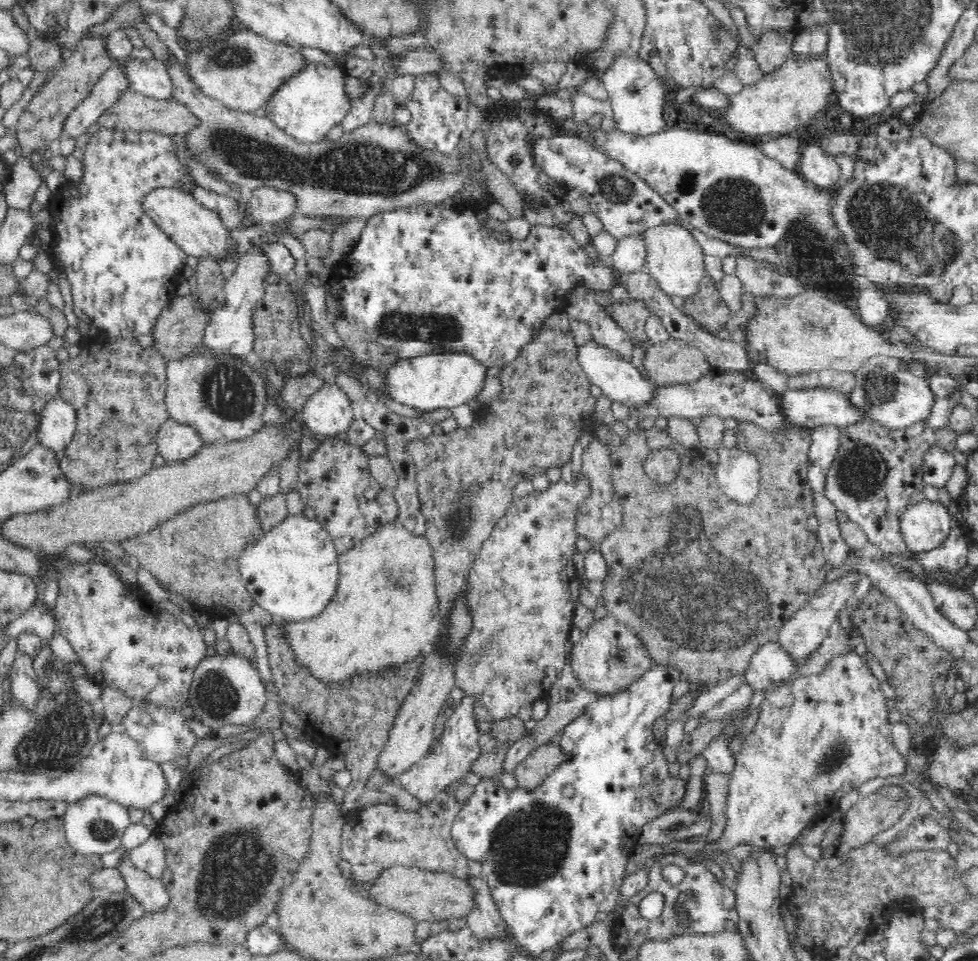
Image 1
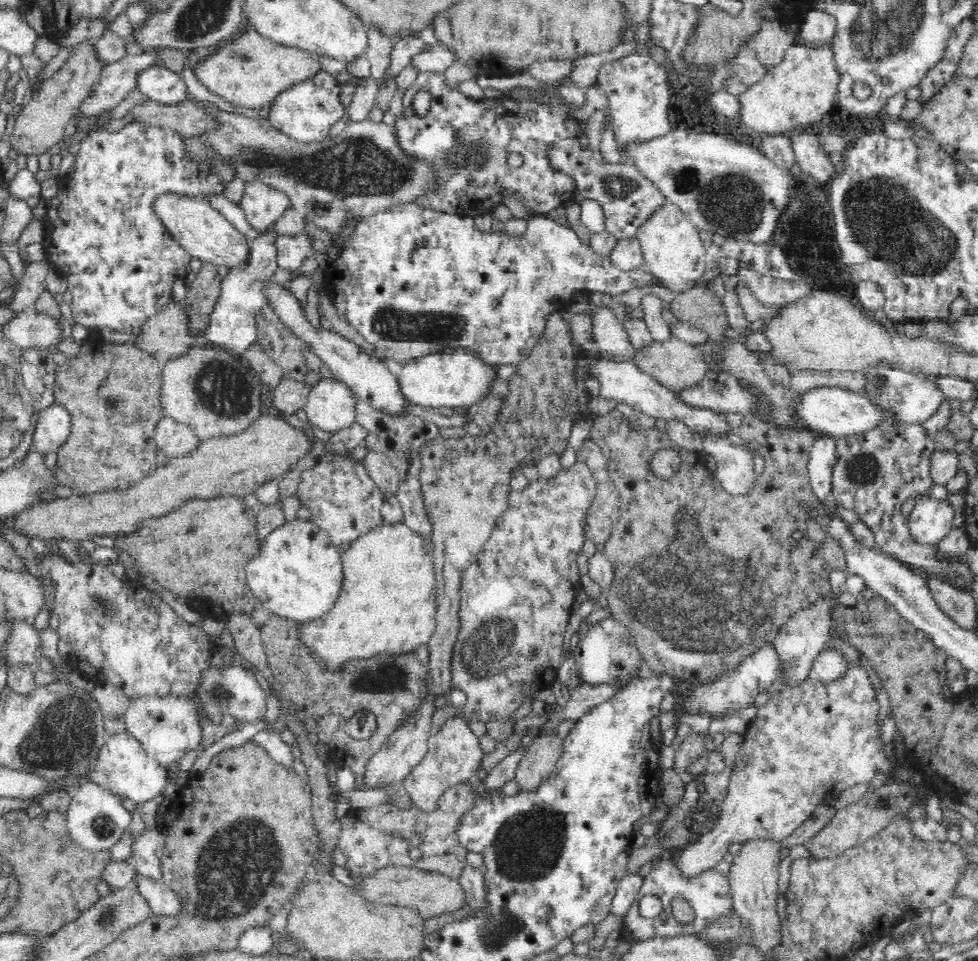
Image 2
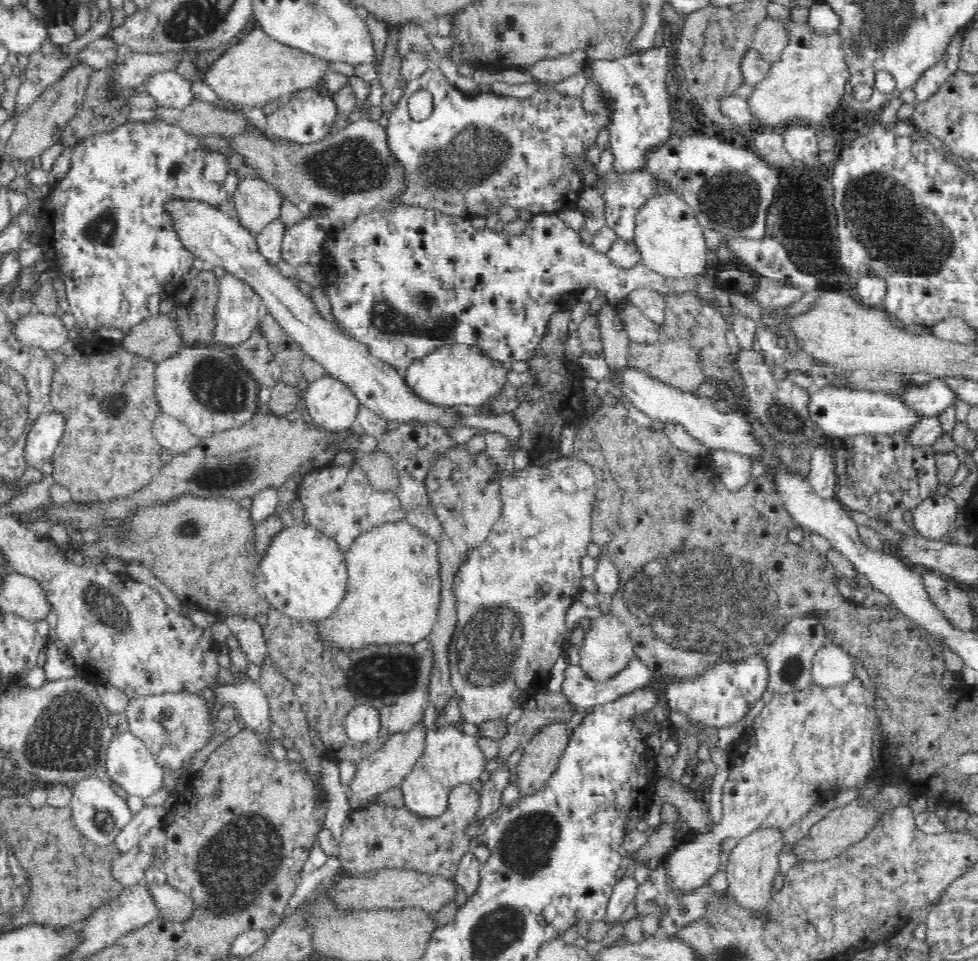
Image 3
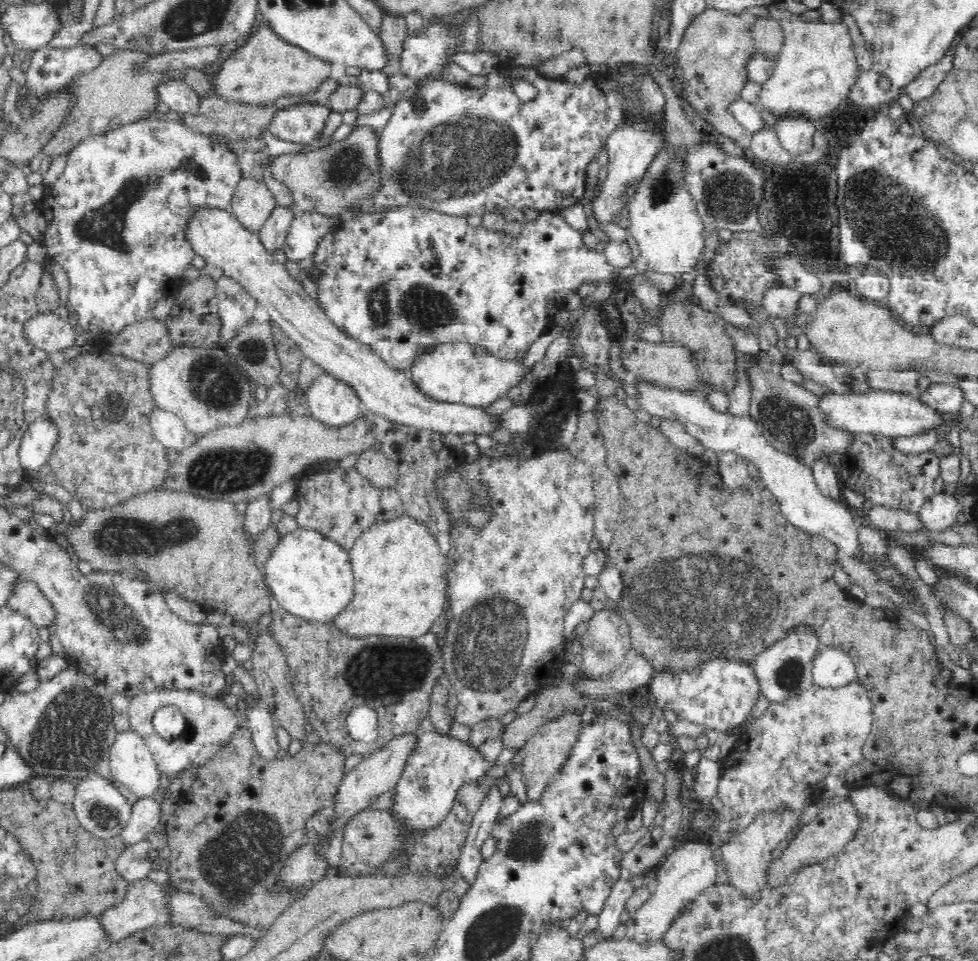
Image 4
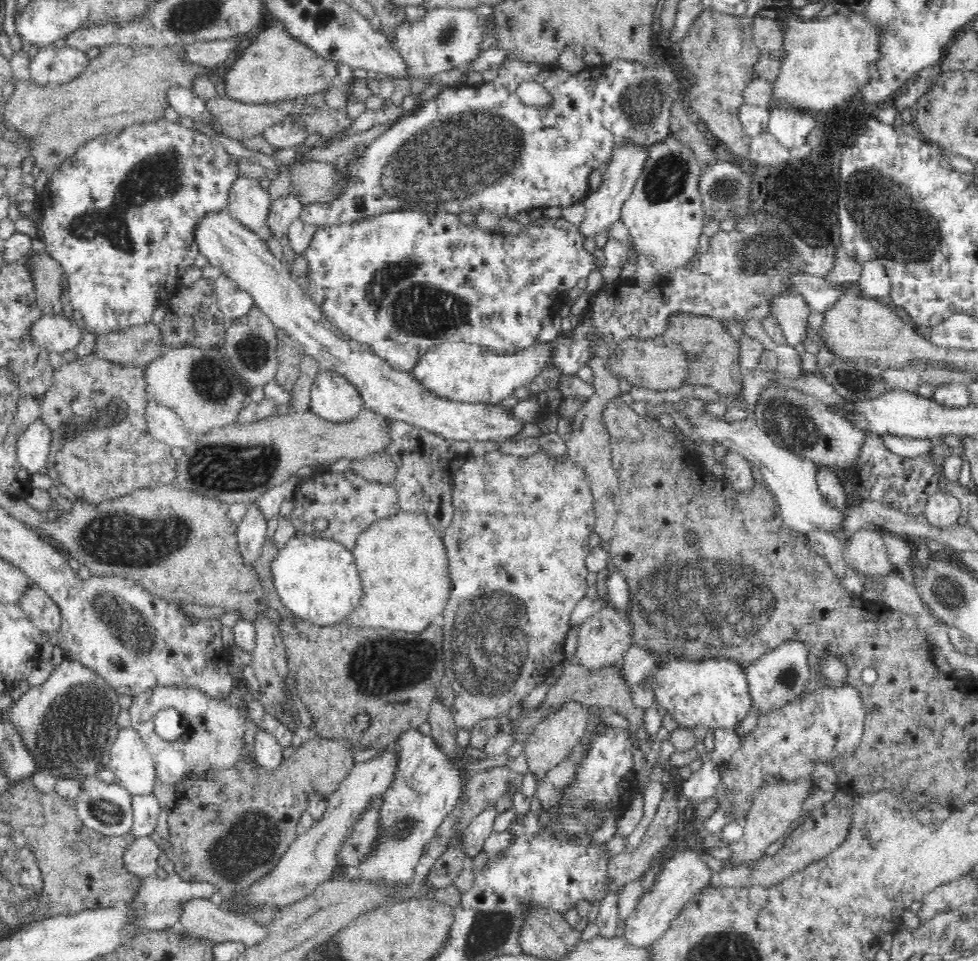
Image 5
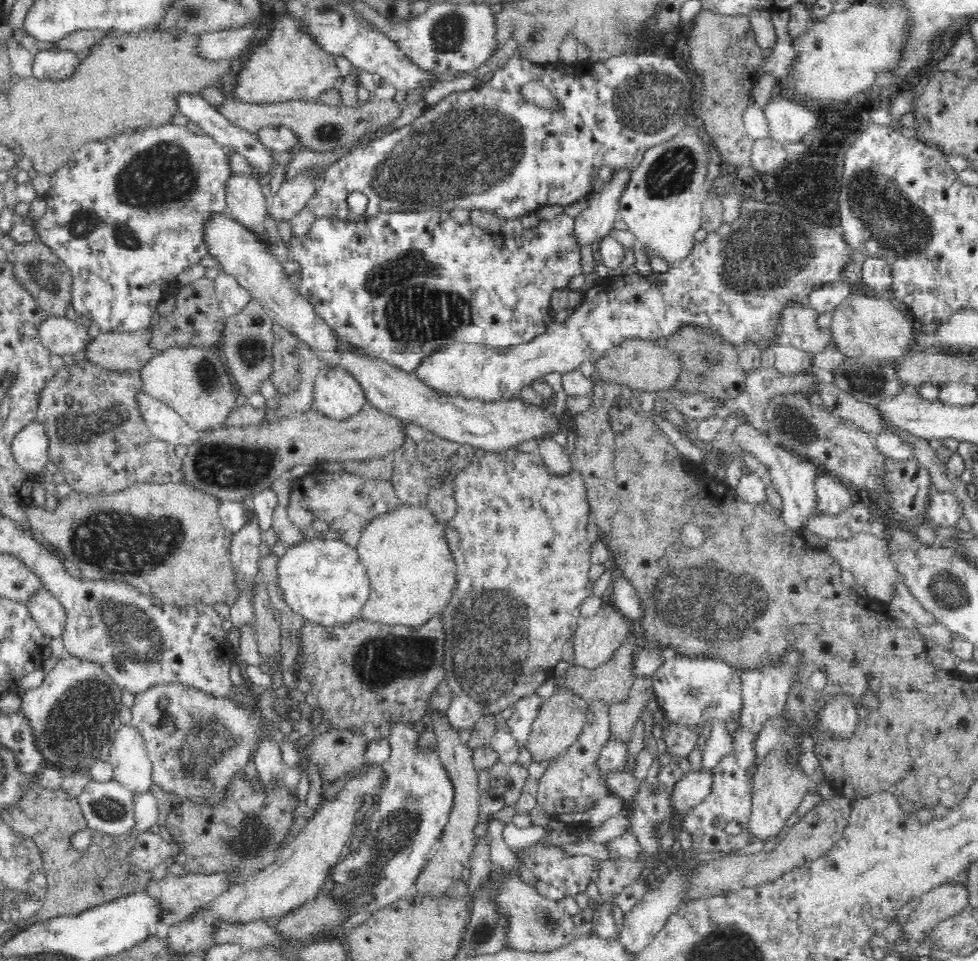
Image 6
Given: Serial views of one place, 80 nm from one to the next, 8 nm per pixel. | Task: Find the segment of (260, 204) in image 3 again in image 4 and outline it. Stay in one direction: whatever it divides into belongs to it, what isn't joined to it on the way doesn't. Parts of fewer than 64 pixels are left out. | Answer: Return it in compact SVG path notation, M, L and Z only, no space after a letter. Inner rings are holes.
M241 178L231 196L232 214L242 226L257 234L275 206L274 195L262 180Z

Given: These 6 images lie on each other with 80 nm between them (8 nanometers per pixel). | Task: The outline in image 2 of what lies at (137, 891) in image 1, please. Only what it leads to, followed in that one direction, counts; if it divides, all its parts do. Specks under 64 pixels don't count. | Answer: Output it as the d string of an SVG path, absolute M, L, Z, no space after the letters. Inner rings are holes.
M139 874L135 886L150 903L153 914L180 916L184 912L184 899L162 879L154 881Z

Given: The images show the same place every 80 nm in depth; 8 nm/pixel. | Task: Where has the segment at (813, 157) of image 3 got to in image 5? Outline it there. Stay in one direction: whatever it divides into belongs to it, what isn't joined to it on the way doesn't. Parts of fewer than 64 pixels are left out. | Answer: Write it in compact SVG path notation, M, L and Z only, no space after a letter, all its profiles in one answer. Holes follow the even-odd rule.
M773 103L769 107L768 131L781 145L786 148L798 148L806 144L807 136L814 130L814 118L810 112L804 111L794 105Z

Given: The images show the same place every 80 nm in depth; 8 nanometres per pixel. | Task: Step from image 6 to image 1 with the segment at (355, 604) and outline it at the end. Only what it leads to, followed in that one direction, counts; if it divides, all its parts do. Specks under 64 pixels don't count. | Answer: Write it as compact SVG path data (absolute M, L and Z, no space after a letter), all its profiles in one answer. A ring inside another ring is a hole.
M304 514L288 515L284 522L276 524L270 532L248 546L240 558L240 573L252 602L263 607L274 618L286 621L304 621L318 617L329 606L338 588L340 569L339 554L330 534L316 520L310 520Z

